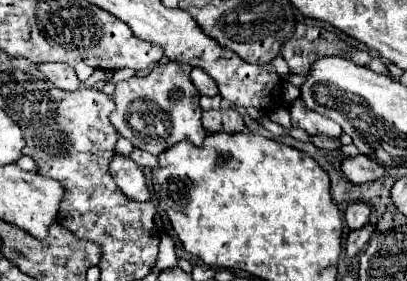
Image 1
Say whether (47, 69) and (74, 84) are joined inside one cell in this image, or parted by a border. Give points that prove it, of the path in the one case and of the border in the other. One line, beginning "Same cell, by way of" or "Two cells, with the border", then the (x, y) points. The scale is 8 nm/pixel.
Same cell, by way of (67, 83)

